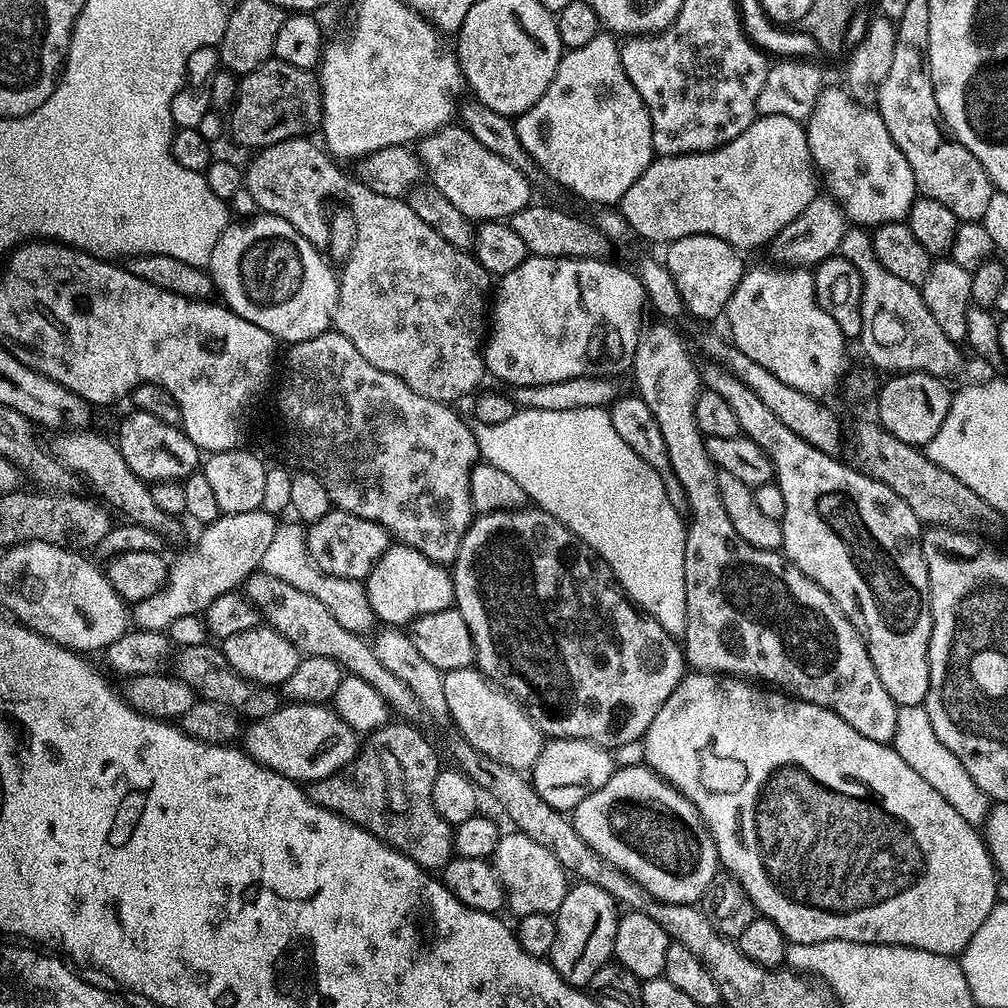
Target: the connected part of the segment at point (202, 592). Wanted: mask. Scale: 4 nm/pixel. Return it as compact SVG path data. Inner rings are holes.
M263 510L233 516L221 514L214 523L207 525L201 531L204 533L197 538L196 549L193 552L184 552L176 561L174 559L171 561L168 581L162 586L162 590L158 590L150 598L142 598L131 605L131 623L137 629L164 632L170 628L175 619L186 615L200 616L210 606L210 602L218 598L218 594L237 591L243 585L244 579L259 569L262 557L270 547L270 542L274 542L277 527L277 517Z

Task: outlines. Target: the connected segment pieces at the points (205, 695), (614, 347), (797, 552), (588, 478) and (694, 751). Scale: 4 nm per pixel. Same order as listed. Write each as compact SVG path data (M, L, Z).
M207 642L195 645L193 648L181 647L178 652L180 653L178 675L196 691L199 699L218 702L222 706L232 708L235 712L247 717L249 721L266 718L281 708L282 696L275 687L253 684L252 681L242 678L236 673L234 666L226 662L223 651L219 647L211 648L211 646L212 644Z
M529 255L518 270L510 270L510 274L499 277L500 289L495 289L494 299L490 304L490 327L486 332L486 343L484 349L484 366L489 377L497 376L504 384L512 384L513 389L522 386L542 386L546 382L566 382L566 378L578 378L585 375L584 364L613 364L616 368L627 369L631 365L634 354L638 350L642 323L640 319L646 312L646 297L644 287L639 275L620 264L611 264L611 259L601 258L598 260L579 260L563 256L562 258L546 258L545 256Z
M719 366L704 368L702 384L707 391L722 394L738 418L741 433L756 443L772 458L774 483L782 490L786 501L786 514L780 521L782 526L783 555L792 561L802 574L806 574L840 607L842 614L860 631L864 645L868 647L870 662L886 686L886 694L899 707L921 706L930 690L930 666L928 647L932 633L932 603L928 567L924 557L922 525L910 506L890 486L867 476L851 463L843 464L835 455L810 446L790 426L782 426L774 413L762 406L762 398L754 394L728 369Z
M520 408L506 422L501 422L498 425L477 423L474 431L476 441L480 447L480 455L487 463L493 464L498 470L502 470L506 474L510 474L510 478L514 478L514 482L518 482L518 486L522 486L525 497L535 507L540 508L554 518L558 518L558 522L562 522L562 526L566 526L578 538L582 538L585 546L592 552L595 552L600 559L604 560L606 566L610 566L610 570L614 574L614 578L617 584L620 585L624 595L640 611L647 614L647 616L654 617L662 626L662 630L666 630L669 636L673 638L683 637L686 630L686 570L684 569L684 559L686 558L686 520L681 512L674 510L674 506L670 506L670 498L666 498L666 486L662 486L662 478L658 478L656 471L650 466L646 466L646 462L642 462L642 458L638 458L638 454L634 454L634 450L630 450L630 446L626 446L626 442L622 442L622 437L619 436L618 430L614 430L611 411L604 408L587 408L586 410Z
M693 671L691 674L685 675L684 679L680 681L680 685L670 694L670 698L666 698L662 710L658 710L658 714L654 714L654 722L650 722L648 731L642 737L642 743L644 746L644 764L652 771L657 772L666 783L675 786L695 806L700 819L704 821L705 828L712 836L712 841L716 843L721 865L731 876L738 878L738 882L742 882L746 894L754 902L757 913L765 920L772 920L774 926L778 926L778 930L783 934L785 941L793 944L809 944L810 942L826 942L827 940L849 940L863 944L897 944L907 948L930 950L934 954L942 954L943 956L956 956L964 951L970 938L974 938L974 934L977 933L978 926L982 926L982 922L986 922L990 910L998 903L996 865L992 863L992 856L988 853L988 846L984 843L983 835L978 831L977 825L966 822L966 818L962 818L962 814L958 814L958 810L954 810L954 806L950 806L950 802L946 802L946 798L942 798L942 794L938 794L938 790L934 790L934 786L930 786L930 782L926 782L926 778L918 775L911 766L906 766L906 762L902 762L902 758L897 754L895 748L874 742L870 738L866 738L866 734L858 734L858 730L854 730L854 726L850 726L850 722L838 718L838 714L834 714L822 706L811 704L805 700L798 700L794 696L773 690L768 686L757 686L744 678Z

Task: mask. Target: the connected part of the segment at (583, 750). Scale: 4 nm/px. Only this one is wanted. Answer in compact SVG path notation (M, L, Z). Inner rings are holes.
M578 738L549 739L545 743L542 754L538 754L538 762L530 770L530 779L534 791L552 808L568 814L594 790L606 786L606 782L614 771L612 753L607 748L598 746L589 740Z

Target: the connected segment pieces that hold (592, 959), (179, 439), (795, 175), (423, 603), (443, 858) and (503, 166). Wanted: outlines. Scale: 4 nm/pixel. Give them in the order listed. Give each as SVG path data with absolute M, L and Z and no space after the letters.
M576 882L569 887L566 898L562 898L562 906L554 913L554 919L556 937L550 962L570 986L583 989L590 978L594 978L594 974L613 959L618 905L606 890Z
M135 410L129 413L129 416L120 424L118 443L122 450L122 458L126 458L130 470L134 470L138 478L149 482L161 480L182 482L190 473L201 467L201 450L198 446L194 446L194 442L190 442L183 427L161 422L160 419L154 418L154 414Z
M757 115L755 122L742 130L738 138L720 148L653 159L638 182L626 190L620 199L618 211L629 229L644 240L671 242L678 238L706 234L722 238L737 250L760 248L763 244L771 245L780 231L790 226L790 222L794 222L794 218L798 218L798 214L802 214L802 210L806 210L806 206L816 199L816 176L818 172L810 147L807 146L805 125L794 118Z
M399 542L393 543L382 558L376 560L363 585L373 615L384 626L411 625L422 614L453 607L456 598L452 573L445 565L435 564L426 554Z
M389 722L361 743L358 755L353 759L350 770L335 772L324 780L314 780L307 785L308 797L318 806L338 814L344 820L364 828L374 834L384 844L408 856L425 870L439 870L452 859L453 825L447 824L434 810L432 787L437 772L441 771L442 763L436 757L432 744L422 733L408 722Z
M463 126L439 128L437 132L430 133L429 136L419 141L418 155L430 183L438 190L442 190L447 200L452 205L458 206L458 210L462 210L467 220L473 222L503 221L505 218L511 218L518 210L528 207L533 199L532 188L528 185L531 184L529 177L514 170L514 166L510 166L506 158L498 158L498 154L490 154L490 150L486 150L486 146L482 146L482 142L478 142L478 138L474 138L474 134L470 134Z

